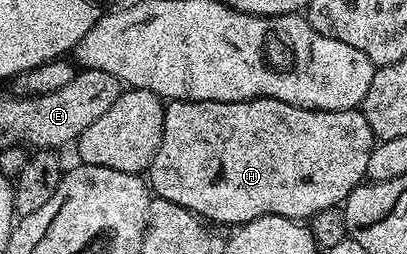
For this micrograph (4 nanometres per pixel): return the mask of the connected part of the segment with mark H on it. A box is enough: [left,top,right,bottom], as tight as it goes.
[149,96,376,226]

